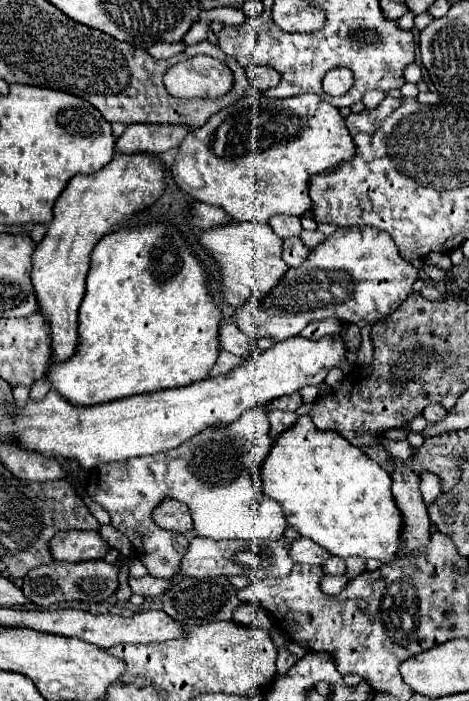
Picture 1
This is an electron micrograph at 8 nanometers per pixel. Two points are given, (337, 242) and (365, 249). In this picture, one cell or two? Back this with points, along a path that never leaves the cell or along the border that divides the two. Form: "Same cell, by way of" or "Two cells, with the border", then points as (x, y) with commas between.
Same cell, by way of (352, 241)

